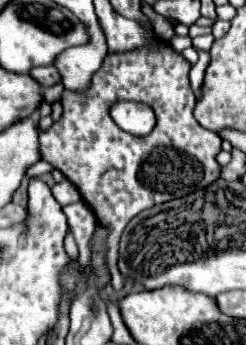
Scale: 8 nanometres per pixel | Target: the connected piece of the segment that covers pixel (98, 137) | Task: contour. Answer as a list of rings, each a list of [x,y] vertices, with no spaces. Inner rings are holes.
[[[150,24],[140,26],[150,34],[148,44],[134,52],[108,54],[86,92],[64,90],[60,100],[64,106],[62,118],[40,134],[42,160],[60,170],[90,206],[96,222],[110,228],[106,264],[110,264],[114,290],[120,290],[124,284],[116,266],[118,240],[124,226],[152,204],[182,198],[220,178],[216,154],[221,150],[222,139],[202,128],[192,116],[196,104],[188,80],[192,66],[168,42],[158,40]],[[118,100],[148,104],[156,114],[154,130],[140,138],[118,128],[110,118],[110,108]]]

